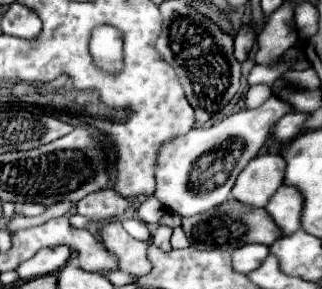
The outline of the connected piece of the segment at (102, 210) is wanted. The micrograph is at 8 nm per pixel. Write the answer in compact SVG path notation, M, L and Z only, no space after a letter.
M112 188L96 190L78 202L78 214L90 220L106 220L106 218L112 220L120 216L126 208L128 208L128 200L118 196Z

